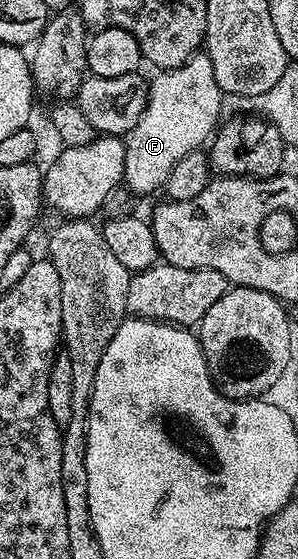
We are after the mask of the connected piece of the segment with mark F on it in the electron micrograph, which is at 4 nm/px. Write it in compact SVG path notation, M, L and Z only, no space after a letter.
M206 54L191 56L181 66L169 68L158 73L155 81L151 80L147 90L147 104L142 114L125 136L125 166L122 183L133 194L139 192L155 192L166 185L169 170L177 166L185 154L200 151L212 139L213 133L221 123L219 111L223 108L225 94L217 86L217 78L213 78L213 62L209 62Z

